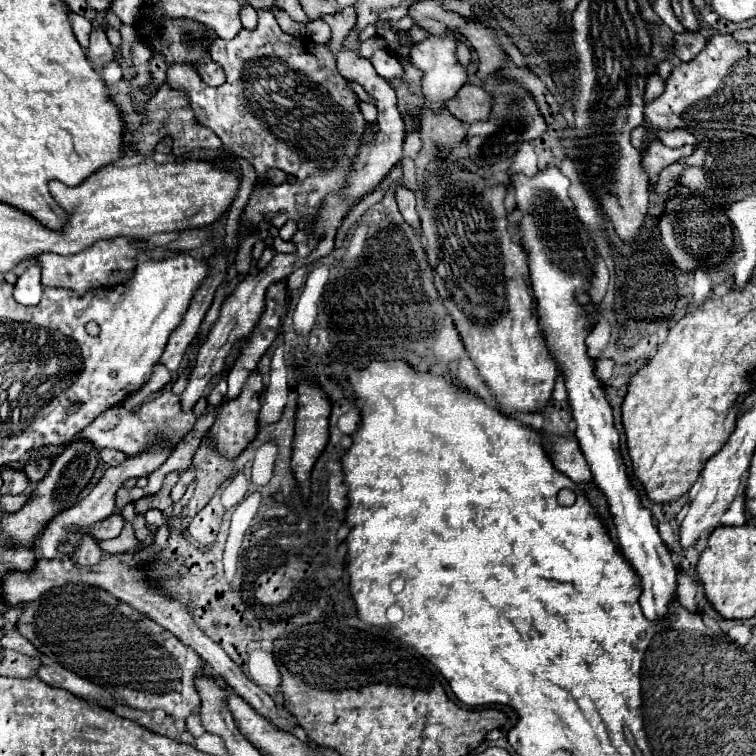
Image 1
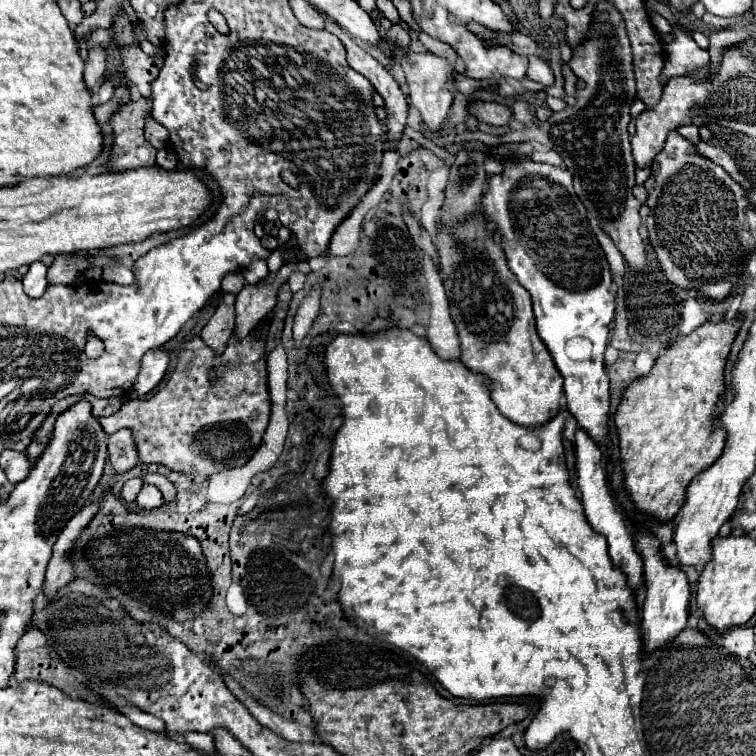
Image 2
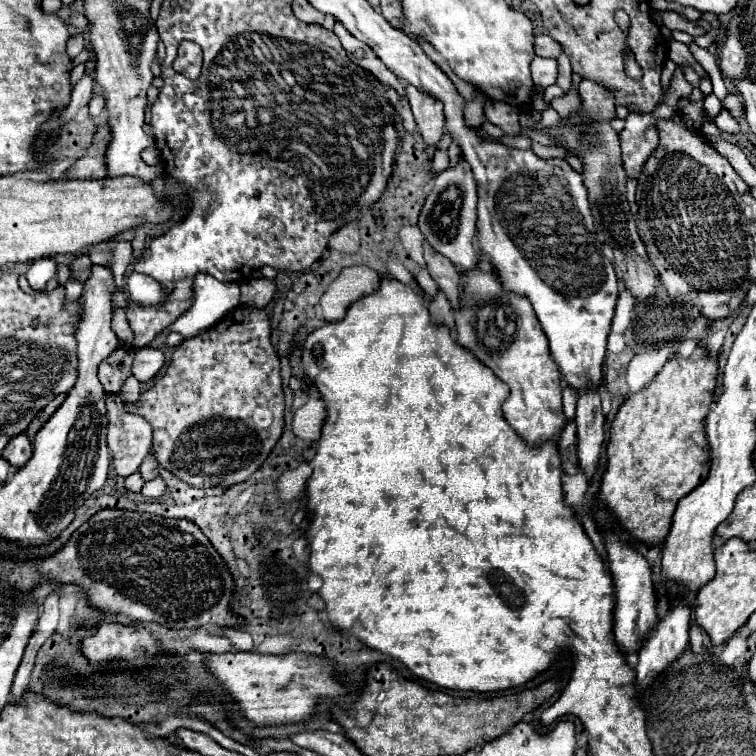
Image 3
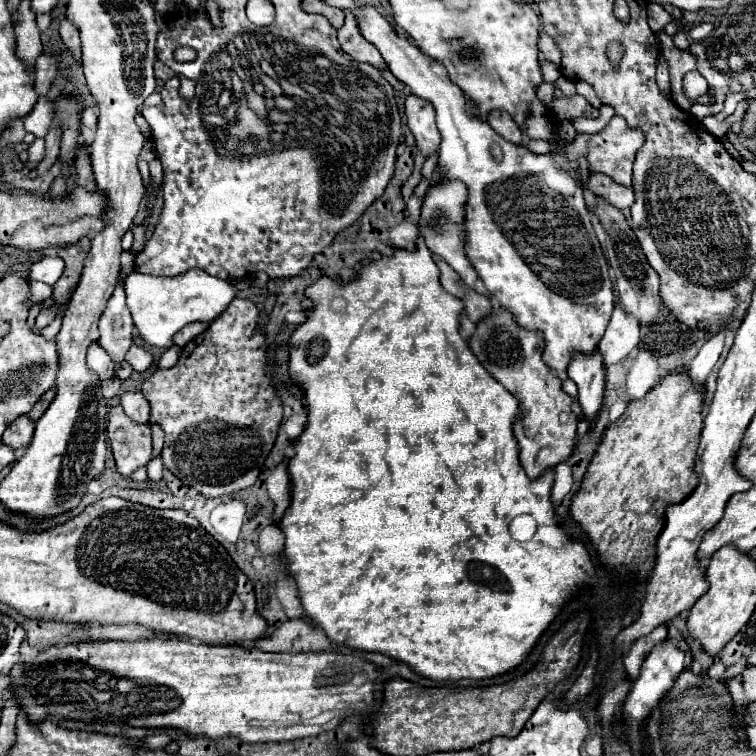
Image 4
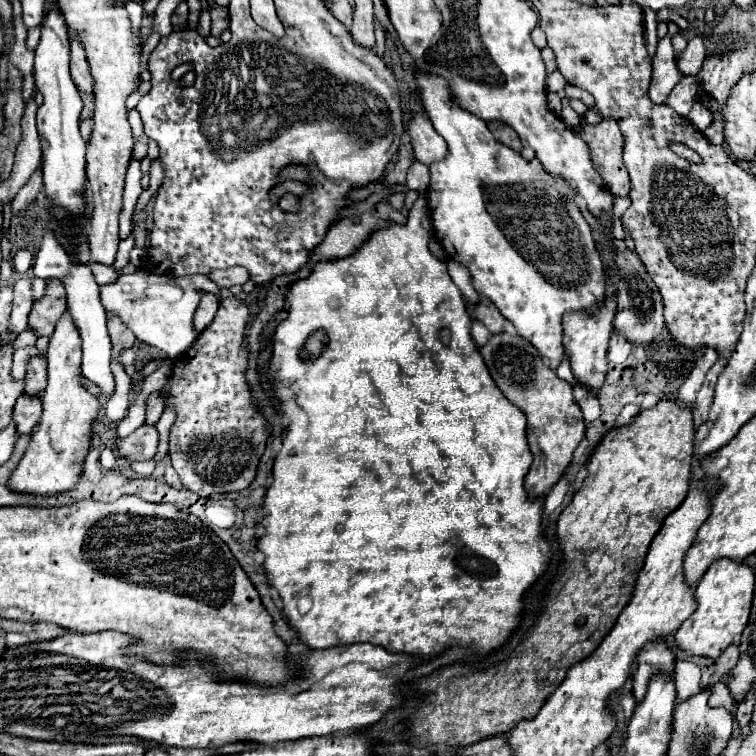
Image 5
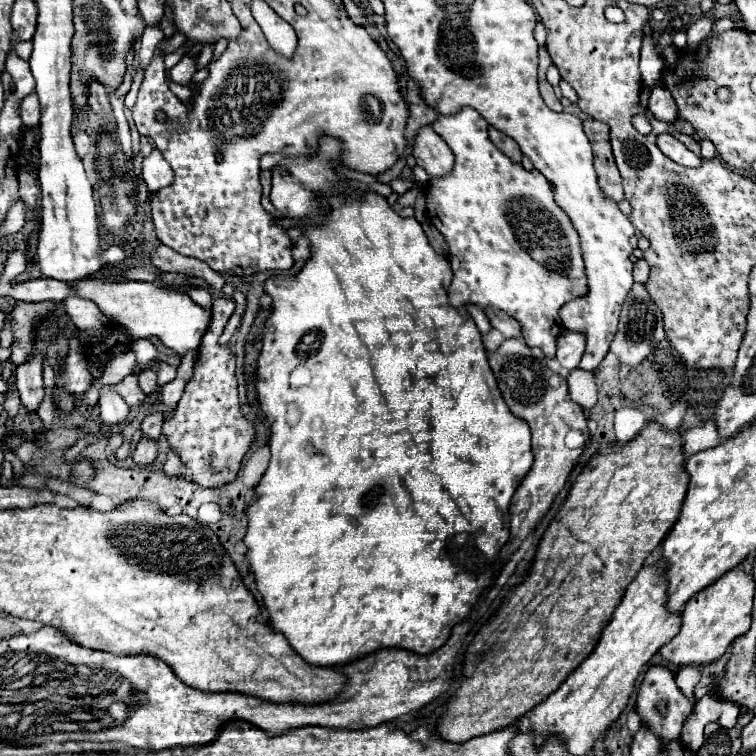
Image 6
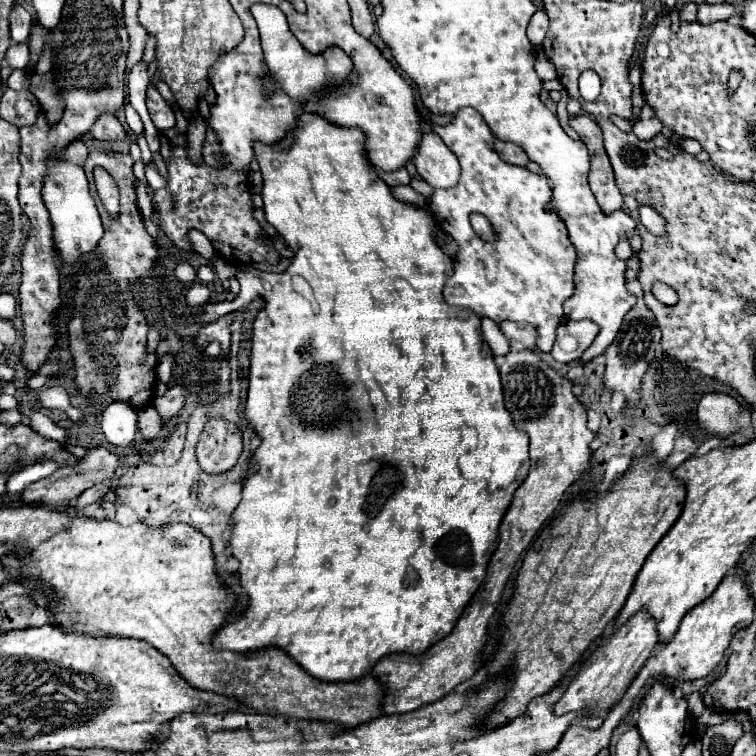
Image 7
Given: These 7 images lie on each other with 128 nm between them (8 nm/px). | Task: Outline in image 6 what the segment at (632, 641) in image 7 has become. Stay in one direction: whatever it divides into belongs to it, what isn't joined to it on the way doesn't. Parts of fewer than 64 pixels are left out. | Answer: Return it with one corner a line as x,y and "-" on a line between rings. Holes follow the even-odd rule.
658,560
652,568
642,568
628,586
592,654
556,692
530,712
530,726
534,728
536,738
542,740
544,734
560,734
566,738
572,754
586,754
594,746
594,740
626,708
642,668
658,648
676,636
678,630
680,616
666,610
666,582
662,578
662,562

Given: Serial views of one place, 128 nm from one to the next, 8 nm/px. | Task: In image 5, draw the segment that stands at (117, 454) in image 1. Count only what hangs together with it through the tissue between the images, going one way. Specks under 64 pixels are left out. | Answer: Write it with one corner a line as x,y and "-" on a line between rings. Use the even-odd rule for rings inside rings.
144,424
136,432
132,432
128,438
118,438
118,452
126,456
128,460
148,460
154,458
158,452
158,430
156,426

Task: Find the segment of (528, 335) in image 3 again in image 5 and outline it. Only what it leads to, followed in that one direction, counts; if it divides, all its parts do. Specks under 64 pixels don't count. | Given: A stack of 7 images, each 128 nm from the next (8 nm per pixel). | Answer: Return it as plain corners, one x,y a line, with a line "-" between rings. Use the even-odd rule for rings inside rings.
514,332
494,334
480,348
480,354
500,392
528,418
526,436
530,452
534,454
534,462
530,466
530,472
526,474
524,490
530,500
544,498
562,478
566,466
572,460
572,452
586,432
584,416
572,396
572,386
566,380
560,380
556,372
544,364
542,356
532,348
532,344
528,344

